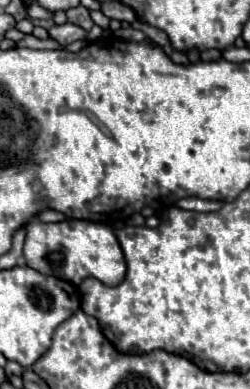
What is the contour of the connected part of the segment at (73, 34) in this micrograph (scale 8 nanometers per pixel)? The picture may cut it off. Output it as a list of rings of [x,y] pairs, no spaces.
[[[69,22],[63,24],[63,26],[49,28],[49,38],[57,40],[61,46],[67,46],[67,44],[71,44],[75,40],[83,40],[85,36],[87,36],[87,32],[83,28],[75,26],[75,24],[69,24]]]

